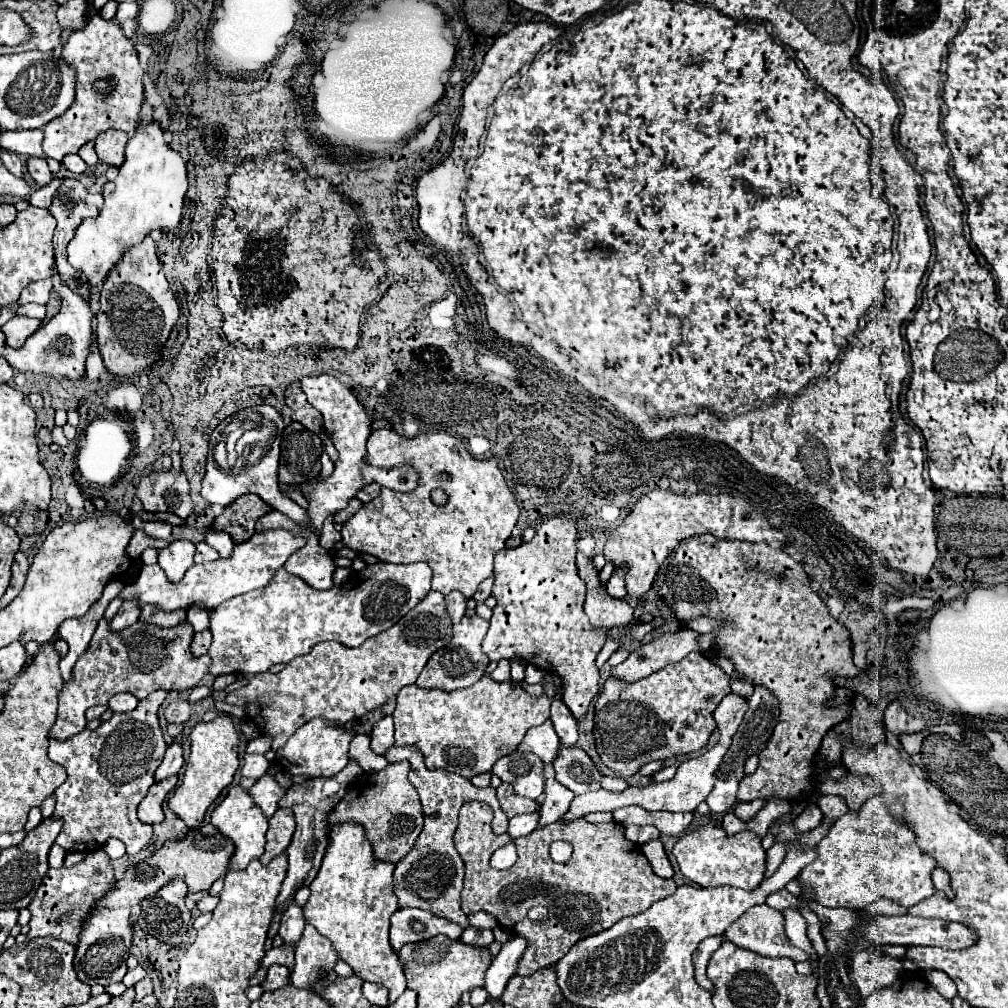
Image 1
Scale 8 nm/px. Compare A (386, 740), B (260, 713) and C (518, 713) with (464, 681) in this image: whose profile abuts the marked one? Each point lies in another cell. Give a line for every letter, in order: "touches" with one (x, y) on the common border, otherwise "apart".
A: apart
B: touches (435, 651)
C: touches (448, 689)

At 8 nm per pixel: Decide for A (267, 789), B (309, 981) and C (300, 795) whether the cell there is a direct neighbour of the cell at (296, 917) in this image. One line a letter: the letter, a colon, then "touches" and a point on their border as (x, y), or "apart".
A: apart
B: touches (301, 936)
C: touches (281, 916)

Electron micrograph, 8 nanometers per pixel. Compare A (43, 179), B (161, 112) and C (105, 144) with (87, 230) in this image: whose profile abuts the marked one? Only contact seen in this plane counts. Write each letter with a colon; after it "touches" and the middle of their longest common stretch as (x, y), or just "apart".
A: apart
B: touches (159, 125)
C: touches (124, 151)

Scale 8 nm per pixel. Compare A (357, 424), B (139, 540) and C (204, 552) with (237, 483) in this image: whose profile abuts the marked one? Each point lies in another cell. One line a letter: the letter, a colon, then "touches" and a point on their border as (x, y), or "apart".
A: touches (309, 519)
B: apart
C: apart

